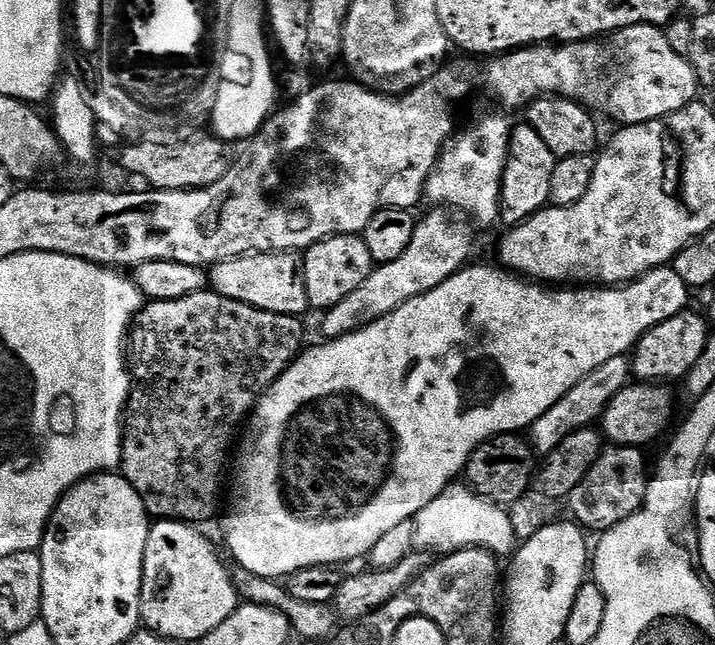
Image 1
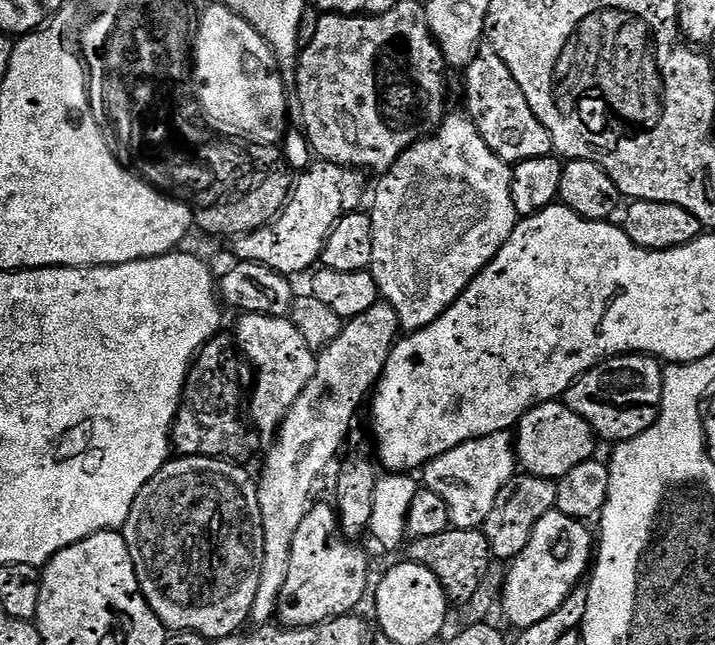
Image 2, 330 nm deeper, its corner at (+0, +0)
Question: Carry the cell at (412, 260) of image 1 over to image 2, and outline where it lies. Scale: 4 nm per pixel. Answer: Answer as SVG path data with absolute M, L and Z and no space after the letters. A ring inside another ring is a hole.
M378 302L366 314L347 321L337 340L317 355L314 378L298 402L294 402L275 437L276 445L264 460L264 473L258 476L264 527L264 565L251 615L253 621L257 620L257 625L267 625L271 621L268 619L277 615L280 593L284 591L292 568L292 546L308 517L313 503L312 491L320 475L331 466L332 459L334 464L341 455L340 447L352 428L352 419L363 404L365 407L401 332L398 314L386 302Z

